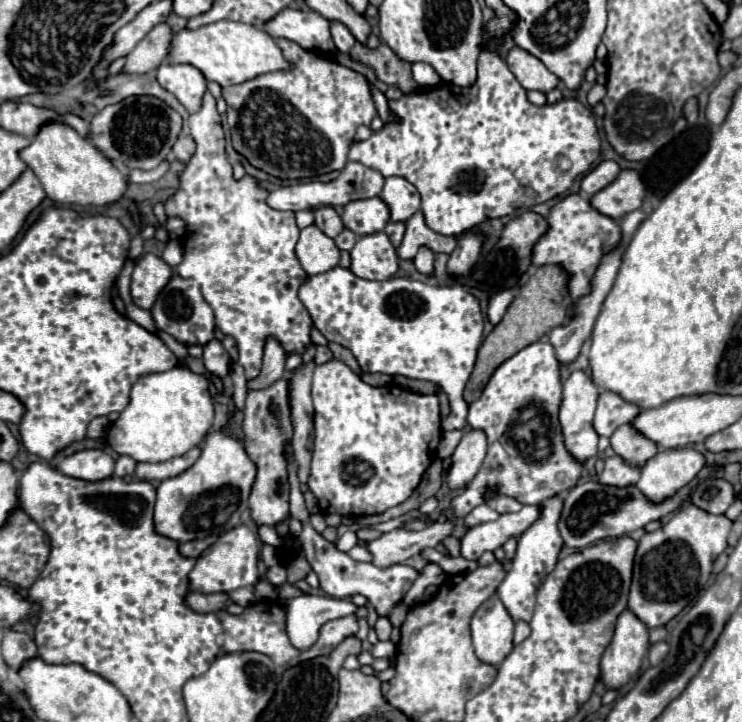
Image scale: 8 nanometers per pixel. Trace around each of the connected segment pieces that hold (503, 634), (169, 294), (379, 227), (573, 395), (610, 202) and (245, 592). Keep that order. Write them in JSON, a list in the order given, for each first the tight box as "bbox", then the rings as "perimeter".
[{"bbox":[470,595,514,665],"perimeter":[[[496,595],[480,605],[480,609],[474,613],[470,631],[474,651],[484,663],[500,665],[514,647],[514,621]]]},{"bbox":[150,275,216,345],"perimeter":[[[174,275],[158,295],[150,313],[158,331],[170,333],[176,341],[184,345],[206,345],[214,339],[214,327],[216,327],[214,313],[210,305],[204,301],[200,293],[200,285],[194,279],[184,279],[180,275]]]},{"bbox":[342,197,390,237],"perimeter":[[[380,197],[350,201],[348,205],[344,205],[342,221],[344,227],[362,237],[384,231],[384,227],[390,221],[390,209]]]},{"bbox":[558,371,600,461],"perimeter":[[[574,371],[564,383],[564,395],[562,395],[558,419],[564,435],[564,445],[576,461],[586,461],[598,453],[598,447],[596,447],[598,433],[592,429],[592,413],[596,411],[596,393],[600,393],[600,389],[584,371]]]},{"bbox":[590,169,644,223],"perimeter":[[[624,169],[620,171],[620,175],[612,185],[604,187],[602,191],[590,197],[590,205],[598,213],[618,223],[622,215],[640,209],[642,199],[644,199],[644,183],[640,175],[634,169]]]},{"bbox":[228,587,254,607],"perimeter":[[[240,587],[240,589],[230,591],[228,597],[230,597],[234,603],[238,603],[238,605],[248,607],[250,603],[254,603],[254,589],[252,589],[252,587]]]}]

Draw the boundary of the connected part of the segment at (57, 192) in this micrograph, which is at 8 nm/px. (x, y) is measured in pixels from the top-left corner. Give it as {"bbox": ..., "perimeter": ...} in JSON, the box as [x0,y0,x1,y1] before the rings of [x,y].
{"bbox":[20,121,128,207],"perimeter":[[[62,121],[44,125],[32,139],[32,145],[20,151],[20,157],[36,173],[46,195],[54,203],[102,207],[118,201],[128,187],[128,177],[88,139],[80,137],[70,125]]]}

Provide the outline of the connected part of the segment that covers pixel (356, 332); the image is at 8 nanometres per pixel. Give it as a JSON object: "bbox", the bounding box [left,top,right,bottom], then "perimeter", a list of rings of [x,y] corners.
{"bbox":[300,267,484,431],"perimeter":[[[334,267],[326,273],[308,277],[300,287],[300,301],[308,309],[314,327],[328,339],[352,351],[364,373],[384,373],[390,377],[410,377],[438,383],[450,399],[450,415],[444,419],[444,431],[464,429],[468,403],[462,393],[474,369],[476,353],[482,343],[484,317],[478,301],[464,287],[424,285],[406,277],[390,277],[386,281],[368,281],[356,277],[350,269]]]}

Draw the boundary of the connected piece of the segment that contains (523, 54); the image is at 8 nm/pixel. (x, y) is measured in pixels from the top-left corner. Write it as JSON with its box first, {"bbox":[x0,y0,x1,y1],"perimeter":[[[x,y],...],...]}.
{"bbox":[506,47,558,93],"perimeter":[[[520,47],[510,49],[506,57],[506,65],[524,89],[536,89],[548,93],[558,85],[558,77],[550,73],[540,59],[536,59],[534,55],[530,55]]]}

